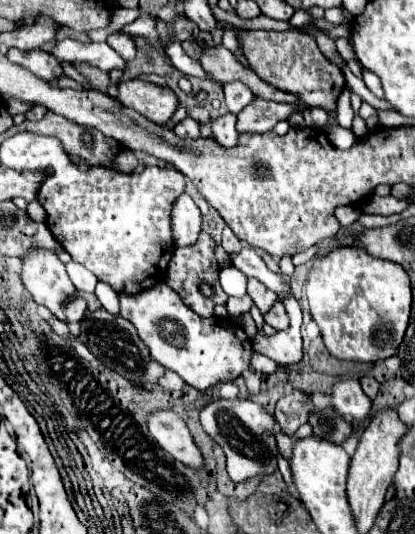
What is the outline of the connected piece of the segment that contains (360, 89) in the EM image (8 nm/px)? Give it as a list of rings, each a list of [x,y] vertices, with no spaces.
[[[344,63],[343,73],[345,76],[346,84],[349,85],[352,93],[357,94],[363,101],[371,103],[373,107],[381,107],[381,109],[389,109],[389,103],[385,99],[377,99],[375,95],[369,93],[369,89],[366,87],[362,79],[356,77],[349,69],[347,63]]]

